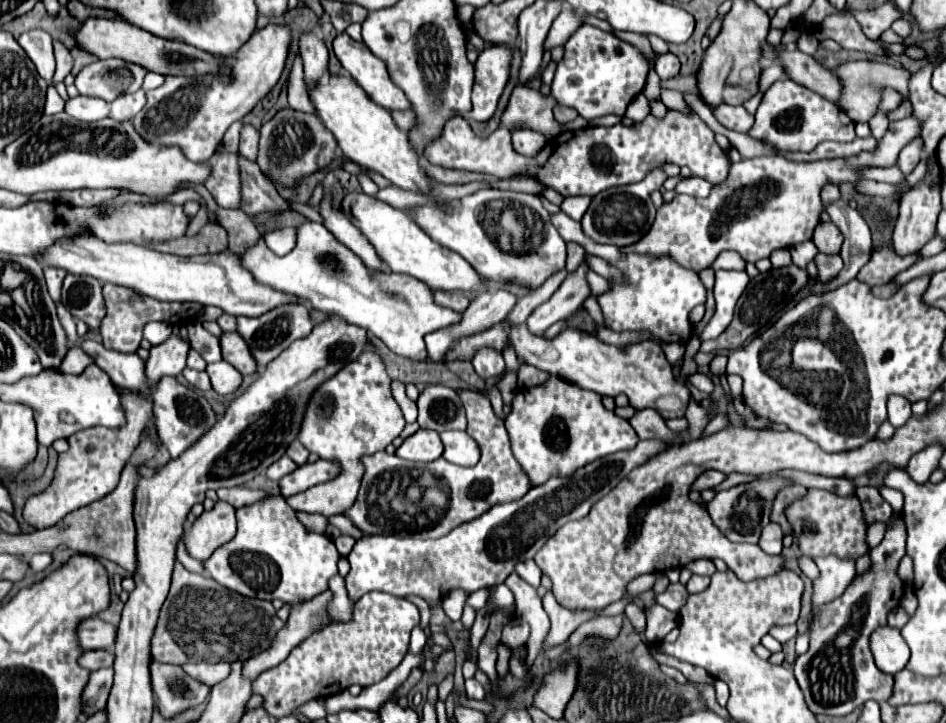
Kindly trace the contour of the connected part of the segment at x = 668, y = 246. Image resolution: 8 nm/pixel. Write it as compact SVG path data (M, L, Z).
M904 118L898 122L890 122L886 136L878 142L876 152L862 152L854 158L842 160L818 160L818 162L786 162L784 158L752 158L732 164L730 176L726 182L716 184L708 198L694 198L694 196L676 196L672 202L658 208L656 220L648 234L640 238L640 242L628 246L628 250L636 250L640 254L670 254L682 266L692 270L704 270L712 264L712 260L722 250L738 252L746 262L756 262L760 258L768 258L778 248L790 248L798 242L810 240L816 224L820 222L820 190L826 182L856 182L856 168L860 166L894 166L898 152L916 138L918 134L918 120Z

